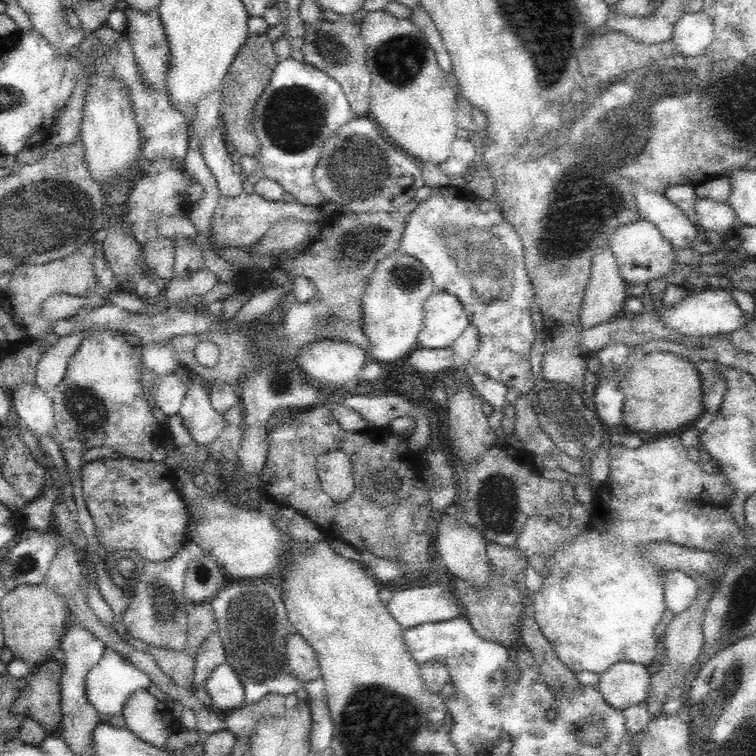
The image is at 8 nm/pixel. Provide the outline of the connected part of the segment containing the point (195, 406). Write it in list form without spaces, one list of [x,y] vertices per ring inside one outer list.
[[[194,375],[187,385],[187,393],[177,413],[189,430],[193,443],[202,448],[220,436],[227,421],[213,407],[208,385]]]

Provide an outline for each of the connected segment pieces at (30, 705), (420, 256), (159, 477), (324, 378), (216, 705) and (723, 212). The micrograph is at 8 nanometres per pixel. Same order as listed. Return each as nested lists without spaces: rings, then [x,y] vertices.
[[[53,658],[35,666],[10,711],[38,721],[48,734],[58,734],[62,722],[61,674],[62,668]]]
[[[448,185],[434,188],[426,200],[417,201],[417,207],[410,213],[399,248],[423,264],[433,278],[436,291],[448,292],[460,300],[468,321],[478,331],[478,350],[464,367],[465,374],[469,377],[485,374],[498,380],[506,385],[511,396],[528,394],[537,380],[530,363],[534,342],[530,306],[535,302],[535,292],[526,272],[522,239],[511,228],[500,205],[491,198],[483,200],[466,187]]]
[[[120,456],[118,458],[102,458],[90,461],[81,466],[81,480],[82,480],[82,492],[85,499],[85,503],[90,516],[94,519],[94,525],[96,529],[96,536],[100,542],[101,552],[112,553],[118,551],[136,551],[144,561],[164,561],[176,556],[176,552],[179,552],[182,546],[186,546],[190,541],[188,539],[188,524],[190,523],[190,514],[186,503],[184,503],[183,496],[175,489],[176,475],[175,469],[168,467],[164,461],[155,462],[150,459],[149,461],[138,460],[133,458],[126,458]]]
[[[322,338],[310,344],[304,344],[294,355],[294,360],[297,366],[314,380],[321,381],[322,384],[334,384],[340,388],[353,384],[355,377],[362,375],[362,371],[370,361],[369,355],[362,347],[337,338]]]
[[[226,662],[212,671],[204,687],[210,695],[212,708],[219,712],[238,708],[245,702],[243,684]]]
[[[698,199],[695,204],[694,218],[696,224],[700,224],[704,231],[732,232],[737,216],[729,203],[714,201],[713,199]]]

